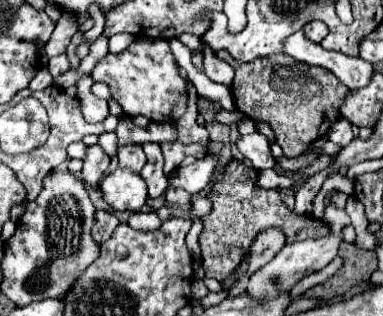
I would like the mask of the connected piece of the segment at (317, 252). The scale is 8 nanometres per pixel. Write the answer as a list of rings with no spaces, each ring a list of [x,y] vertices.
[[[326,204],[322,220],[326,222],[326,226],[330,230],[328,236],[322,236],[322,238],[316,238],[316,240],[302,240],[302,242],[286,244],[284,250],[274,258],[274,262],[268,262],[254,276],[250,276],[248,292],[254,298],[262,300],[262,298],[278,296],[282,290],[290,290],[304,276],[308,276],[308,274],[312,274],[316,270],[322,270],[324,266],[328,266],[332,262],[332,258],[338,254],[338,248],[340,248],[340,242],[342,242],[342,228],[346,228],[350,224],[350,218],[348,218],[348,214],[344,210],[338,210],[332,204]]]

